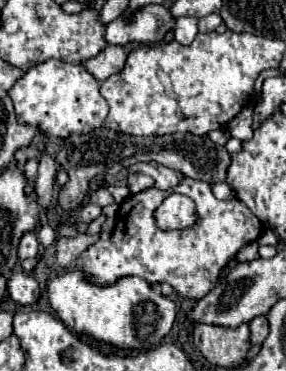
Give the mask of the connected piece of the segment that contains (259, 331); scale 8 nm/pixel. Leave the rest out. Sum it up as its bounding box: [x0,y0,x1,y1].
[249,317,269,343]

